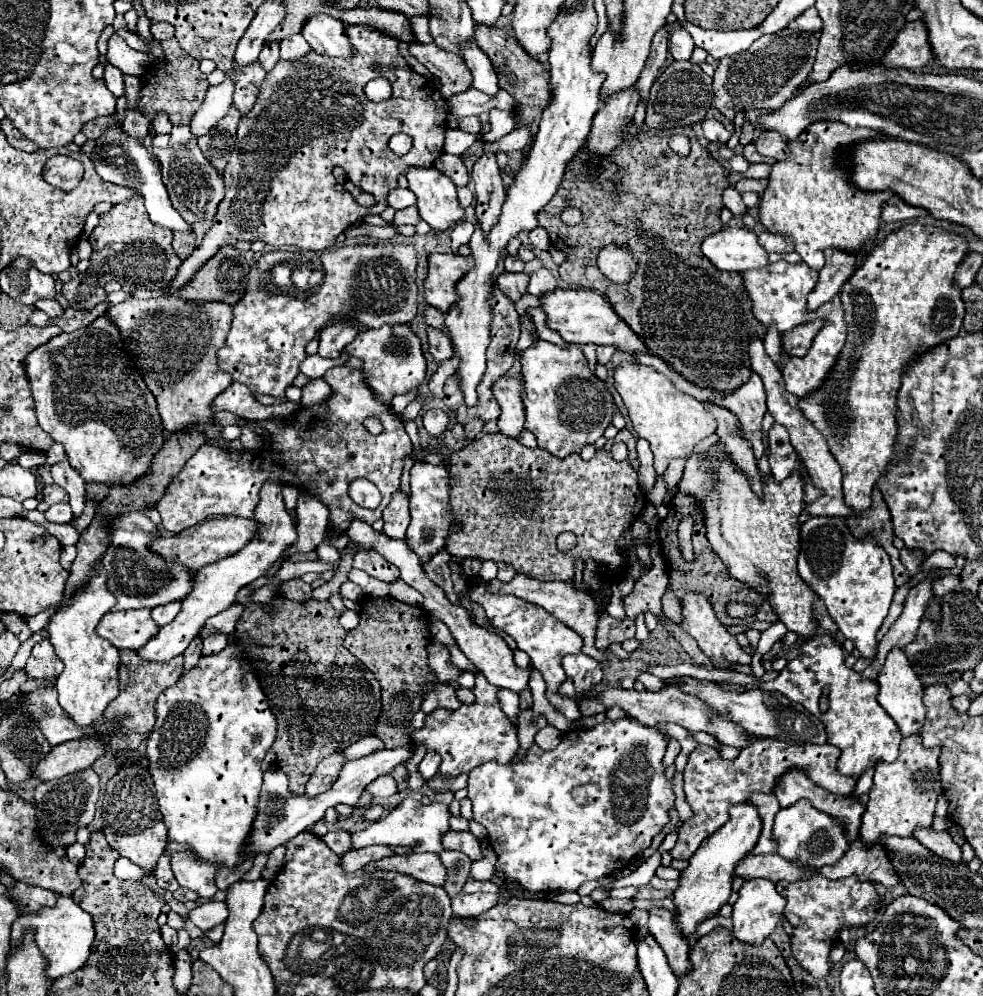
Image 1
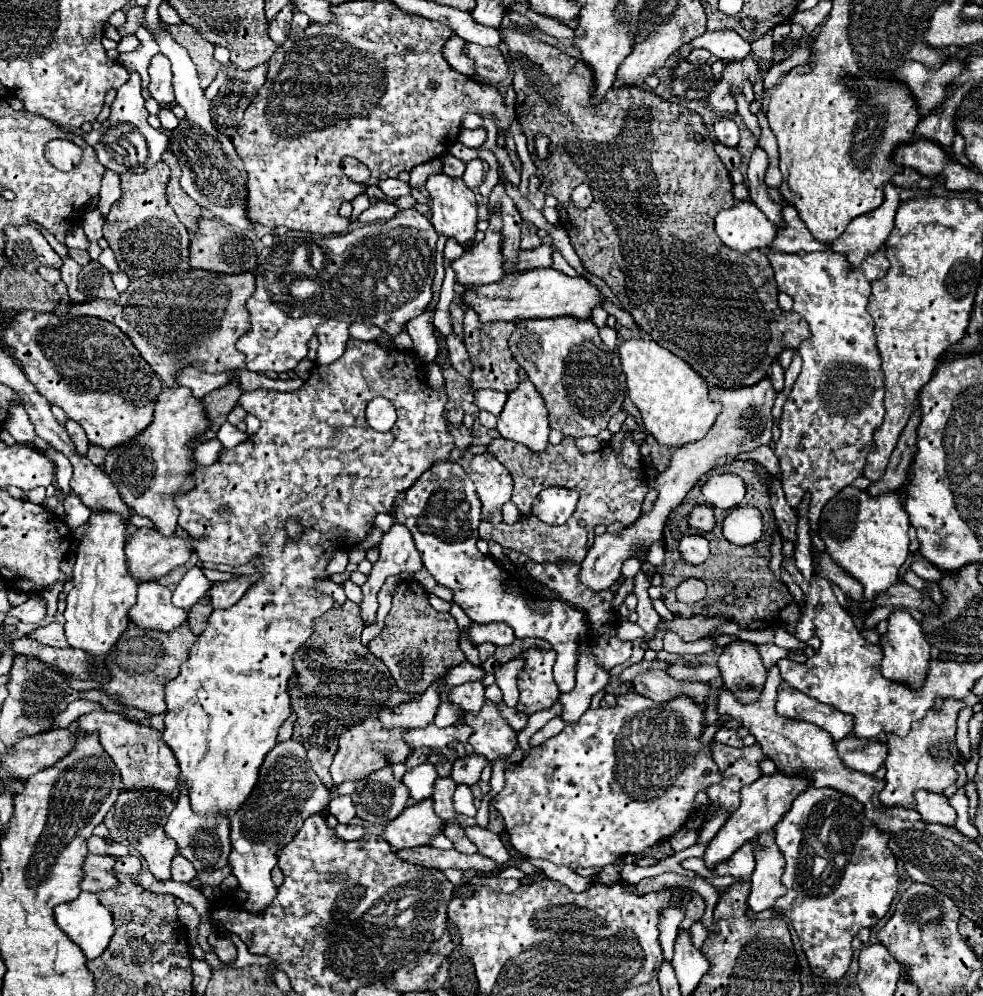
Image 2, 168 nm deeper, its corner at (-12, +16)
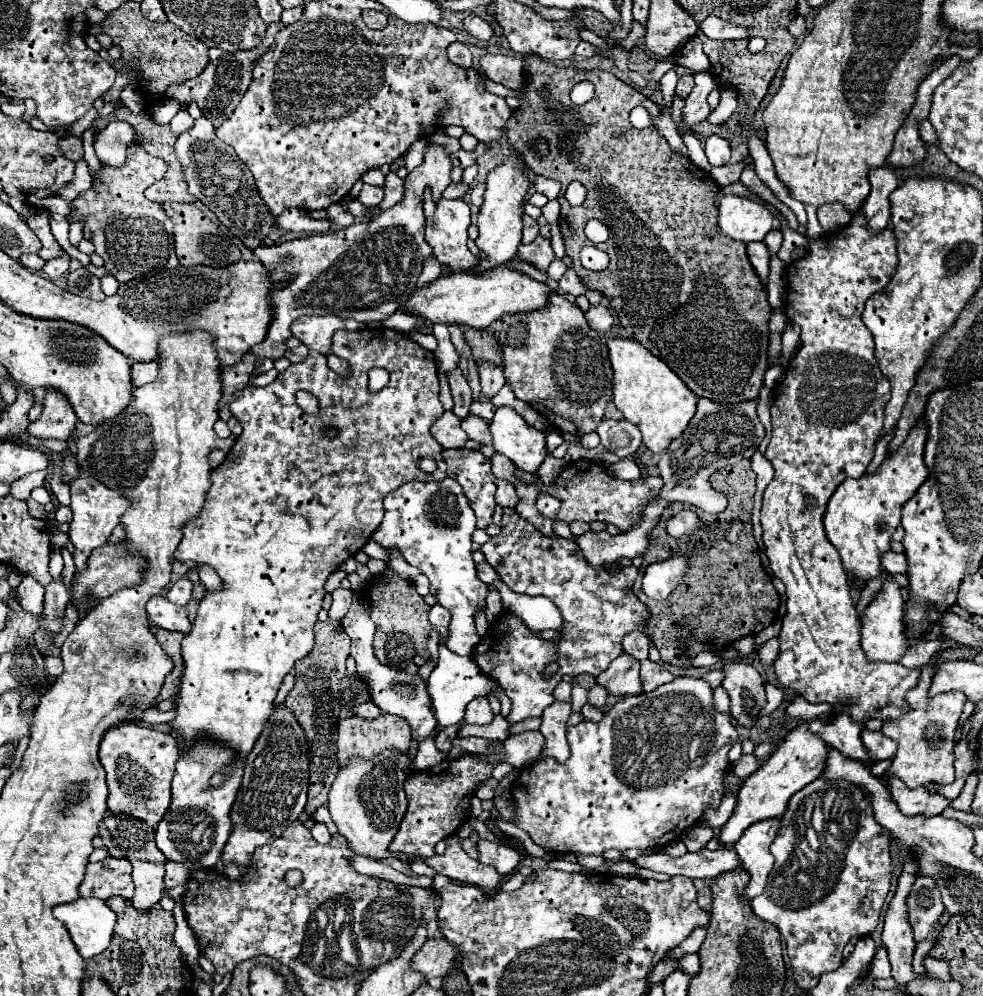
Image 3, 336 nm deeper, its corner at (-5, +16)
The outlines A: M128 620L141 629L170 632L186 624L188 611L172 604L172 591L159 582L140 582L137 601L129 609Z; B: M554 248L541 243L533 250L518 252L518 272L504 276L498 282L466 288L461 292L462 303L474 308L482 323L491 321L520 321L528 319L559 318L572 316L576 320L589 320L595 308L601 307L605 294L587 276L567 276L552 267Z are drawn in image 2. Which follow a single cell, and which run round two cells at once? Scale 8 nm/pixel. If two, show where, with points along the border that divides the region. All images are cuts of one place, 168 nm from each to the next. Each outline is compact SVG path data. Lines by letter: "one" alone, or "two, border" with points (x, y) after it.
A: one
B: two, border (551, 267), (534, 269), (518, 271)

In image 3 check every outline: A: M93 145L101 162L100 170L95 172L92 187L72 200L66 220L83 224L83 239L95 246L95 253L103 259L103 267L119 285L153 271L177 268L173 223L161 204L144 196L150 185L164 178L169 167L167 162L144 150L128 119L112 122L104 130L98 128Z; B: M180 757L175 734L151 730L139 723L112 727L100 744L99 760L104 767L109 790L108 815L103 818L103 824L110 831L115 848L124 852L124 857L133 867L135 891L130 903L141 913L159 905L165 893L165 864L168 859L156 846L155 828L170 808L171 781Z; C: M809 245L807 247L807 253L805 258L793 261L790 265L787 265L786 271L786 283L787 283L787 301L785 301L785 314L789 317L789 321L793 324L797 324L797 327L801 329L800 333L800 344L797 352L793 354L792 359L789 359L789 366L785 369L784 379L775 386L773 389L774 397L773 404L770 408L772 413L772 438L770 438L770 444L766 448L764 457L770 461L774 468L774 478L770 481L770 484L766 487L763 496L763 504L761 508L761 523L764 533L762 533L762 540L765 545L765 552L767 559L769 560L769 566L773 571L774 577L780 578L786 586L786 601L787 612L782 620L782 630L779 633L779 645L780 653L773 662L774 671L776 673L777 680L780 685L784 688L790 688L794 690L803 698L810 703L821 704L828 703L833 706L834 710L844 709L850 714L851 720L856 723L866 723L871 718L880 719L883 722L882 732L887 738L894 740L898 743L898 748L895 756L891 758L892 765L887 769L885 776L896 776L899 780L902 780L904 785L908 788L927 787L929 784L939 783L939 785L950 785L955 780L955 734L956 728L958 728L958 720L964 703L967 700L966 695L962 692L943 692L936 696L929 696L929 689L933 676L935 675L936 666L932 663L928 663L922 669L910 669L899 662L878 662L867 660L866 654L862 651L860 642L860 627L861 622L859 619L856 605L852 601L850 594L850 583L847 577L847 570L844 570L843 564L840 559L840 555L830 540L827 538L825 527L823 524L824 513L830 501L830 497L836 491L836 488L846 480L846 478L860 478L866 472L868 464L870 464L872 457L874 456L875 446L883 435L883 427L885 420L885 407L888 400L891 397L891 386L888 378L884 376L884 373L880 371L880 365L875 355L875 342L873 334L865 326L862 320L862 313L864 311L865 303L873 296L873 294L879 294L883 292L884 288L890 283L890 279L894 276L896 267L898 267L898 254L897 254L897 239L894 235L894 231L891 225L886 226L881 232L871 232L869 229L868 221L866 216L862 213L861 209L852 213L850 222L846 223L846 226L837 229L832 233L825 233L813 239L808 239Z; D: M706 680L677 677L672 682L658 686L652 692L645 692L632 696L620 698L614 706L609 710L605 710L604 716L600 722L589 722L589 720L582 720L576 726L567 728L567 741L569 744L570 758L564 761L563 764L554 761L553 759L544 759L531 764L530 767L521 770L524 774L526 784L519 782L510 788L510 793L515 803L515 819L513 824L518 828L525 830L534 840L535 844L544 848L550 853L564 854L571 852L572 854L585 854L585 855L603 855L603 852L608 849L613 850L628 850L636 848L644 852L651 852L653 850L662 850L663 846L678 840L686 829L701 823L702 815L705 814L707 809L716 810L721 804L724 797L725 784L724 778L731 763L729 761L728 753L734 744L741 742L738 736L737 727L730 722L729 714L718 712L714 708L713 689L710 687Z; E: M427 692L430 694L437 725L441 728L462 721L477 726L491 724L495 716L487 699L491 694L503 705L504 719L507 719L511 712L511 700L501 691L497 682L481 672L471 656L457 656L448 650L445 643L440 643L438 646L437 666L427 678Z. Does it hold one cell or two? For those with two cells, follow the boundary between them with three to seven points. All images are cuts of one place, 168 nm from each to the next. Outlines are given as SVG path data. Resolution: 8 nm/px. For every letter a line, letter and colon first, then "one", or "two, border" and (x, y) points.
A: two, border (138, 143), (131, 143), (125, 148), (122, 164), (111, 166), (101, 163)
B: two, border (108, 814), (131, 815), (145, 821), (154, 829)
C: two, border (921, 669), (919, 678), (904, 696), (904, 713), (898, 718), (884, 721)
D: one
E: two, border (486, 699), (480, 696), (472, 699), (465, 706), (464, 720)

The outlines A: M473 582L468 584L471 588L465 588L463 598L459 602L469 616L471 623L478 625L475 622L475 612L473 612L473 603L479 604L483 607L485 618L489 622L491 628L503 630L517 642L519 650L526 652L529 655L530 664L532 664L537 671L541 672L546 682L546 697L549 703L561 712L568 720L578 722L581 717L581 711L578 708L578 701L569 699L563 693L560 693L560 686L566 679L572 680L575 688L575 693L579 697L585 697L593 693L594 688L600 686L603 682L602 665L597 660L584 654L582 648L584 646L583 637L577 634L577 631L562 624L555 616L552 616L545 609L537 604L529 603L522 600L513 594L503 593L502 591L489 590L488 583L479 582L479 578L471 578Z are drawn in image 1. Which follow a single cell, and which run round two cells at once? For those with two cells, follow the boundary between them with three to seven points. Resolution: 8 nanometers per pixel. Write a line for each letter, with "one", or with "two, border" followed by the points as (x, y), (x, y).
A: two, border (581, 651), (576, 654), (567, 654), (561, 660), (561, 667), (566, 678)

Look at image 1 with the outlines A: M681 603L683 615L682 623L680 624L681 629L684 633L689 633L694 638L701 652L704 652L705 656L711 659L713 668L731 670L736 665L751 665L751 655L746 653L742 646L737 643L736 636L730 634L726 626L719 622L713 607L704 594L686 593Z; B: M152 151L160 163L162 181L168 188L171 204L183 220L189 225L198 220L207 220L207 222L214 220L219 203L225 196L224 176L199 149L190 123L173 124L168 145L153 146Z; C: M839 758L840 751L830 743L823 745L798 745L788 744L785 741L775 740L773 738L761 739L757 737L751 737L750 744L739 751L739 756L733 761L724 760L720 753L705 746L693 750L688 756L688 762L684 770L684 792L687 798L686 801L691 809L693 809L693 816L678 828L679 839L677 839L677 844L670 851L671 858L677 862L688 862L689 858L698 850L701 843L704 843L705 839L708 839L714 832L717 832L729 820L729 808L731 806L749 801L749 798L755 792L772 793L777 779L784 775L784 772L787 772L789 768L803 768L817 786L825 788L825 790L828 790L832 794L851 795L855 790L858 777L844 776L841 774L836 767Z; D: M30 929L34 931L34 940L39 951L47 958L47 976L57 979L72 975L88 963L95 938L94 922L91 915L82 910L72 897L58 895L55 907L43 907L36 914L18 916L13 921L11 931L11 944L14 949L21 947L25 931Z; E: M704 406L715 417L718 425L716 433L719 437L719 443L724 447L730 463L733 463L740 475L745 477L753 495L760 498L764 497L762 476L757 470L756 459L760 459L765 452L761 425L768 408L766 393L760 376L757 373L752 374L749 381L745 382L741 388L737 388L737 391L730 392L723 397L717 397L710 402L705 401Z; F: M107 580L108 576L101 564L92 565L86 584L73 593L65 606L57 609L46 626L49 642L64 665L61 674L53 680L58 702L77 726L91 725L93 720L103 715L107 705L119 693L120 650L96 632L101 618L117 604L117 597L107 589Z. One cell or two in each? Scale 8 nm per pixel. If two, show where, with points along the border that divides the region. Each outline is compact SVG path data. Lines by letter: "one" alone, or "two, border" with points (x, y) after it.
A: one
B: one
C: one
D: one
E: two, border (709, 402), (728, 409), (738, 419), (741, 435), (749, 443), (749, 447), (756, 458)
F: one

